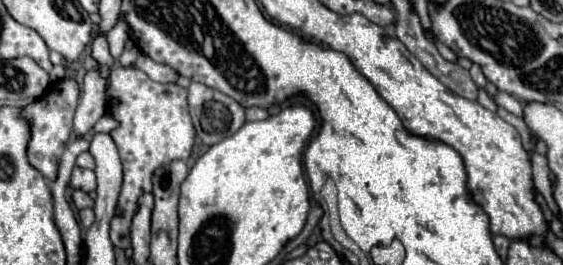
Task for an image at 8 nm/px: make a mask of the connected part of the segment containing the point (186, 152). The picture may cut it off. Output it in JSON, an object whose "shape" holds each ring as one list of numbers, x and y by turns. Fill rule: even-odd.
{"shape":[[116,65,110,75,110,95,120,101,116,107,108,107,108,113,120,121,120,127,110,135,124,165,124,185,116,213,110,221,110,239,114,247,126,249,130,247,130,223,136,213,138,197,152,191,152,175,160,165,172,163,176,159,186,161,190,157,196,135,188,113,186,89,178,87,176,83,154,83,136,67,124,69]]}

